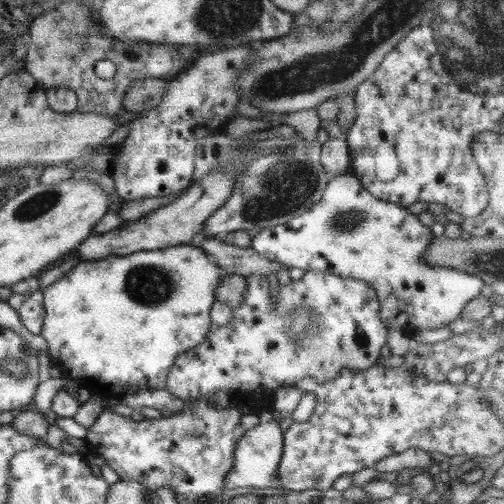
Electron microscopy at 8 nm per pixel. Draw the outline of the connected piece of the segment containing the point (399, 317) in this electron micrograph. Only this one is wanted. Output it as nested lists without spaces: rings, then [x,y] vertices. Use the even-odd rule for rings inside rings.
[[[342,173],[332,177],[325,186],[322,198],[300,216],[284,224],[262,229],[252,238],[251,248],[284,267],[301,268],[303,271],[321,271],[364,280],[377,291],[381,306],[381,322],[387,329],[404,332],[411,337],[422,330],[440,329],[461,317],[466,304],[477,298],[484,289],[484,282],[474,274],[442,266],[429,266],[425,262],[426,250],[436,236],[431,228],[422,224],[407,207],[382,200],[362,186],[353,174]]]

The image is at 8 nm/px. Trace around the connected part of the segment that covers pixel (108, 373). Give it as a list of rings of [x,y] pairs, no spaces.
[[[177,245],[164,249],[141,251],[129,256],[108,256],[95,261],[82,261],[67,274],[58,274],[55,282],[41,291],[43,295],[45,318],[41,329],[42,338],[47,342],[47,352],[52,366],[59,368],[63,376],[74,381],[78,388],[86,388],[92,395],[97,395],[106,402],[116,401],[128,394],[165,388],[165,383],[174,359],[200,344],[211,328],[210,310],[215,303],[215,291],[221,282],[219,269],[208,259],[199,247],[194,245]]]

